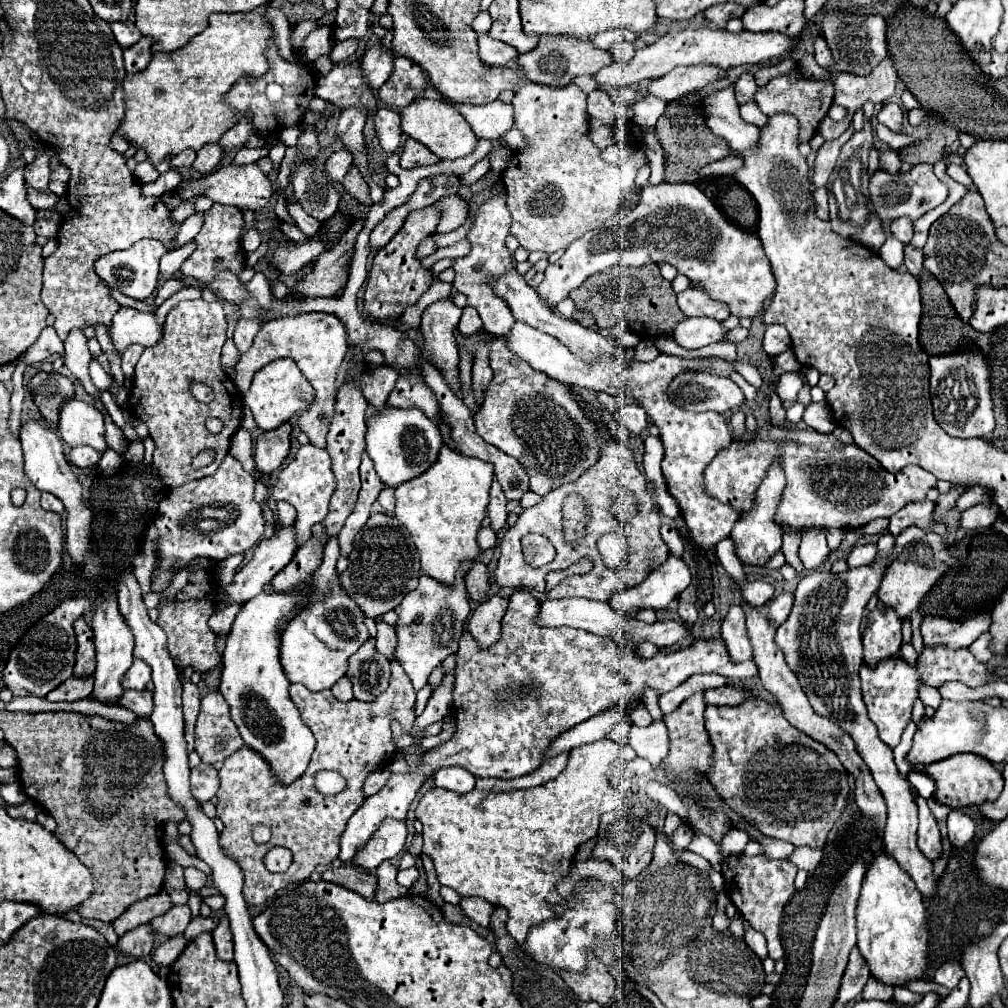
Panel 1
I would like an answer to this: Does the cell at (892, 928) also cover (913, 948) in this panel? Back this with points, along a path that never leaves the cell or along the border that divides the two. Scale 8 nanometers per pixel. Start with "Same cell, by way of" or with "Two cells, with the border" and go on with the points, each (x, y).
Same cell, by way of (901, 939)

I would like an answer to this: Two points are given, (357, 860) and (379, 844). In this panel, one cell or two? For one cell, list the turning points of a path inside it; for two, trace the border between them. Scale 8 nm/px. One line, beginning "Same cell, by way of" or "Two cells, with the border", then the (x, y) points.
Same cell, by way of (371, 848)

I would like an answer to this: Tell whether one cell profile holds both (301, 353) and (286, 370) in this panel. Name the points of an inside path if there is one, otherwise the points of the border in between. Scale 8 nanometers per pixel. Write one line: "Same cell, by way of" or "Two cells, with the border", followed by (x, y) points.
Two cells, with the border (259, 371), (272, 363), (272, 361), (290, 358), (292, 361), (295, 361), (303, 376), (306, 377), (311, 385)

